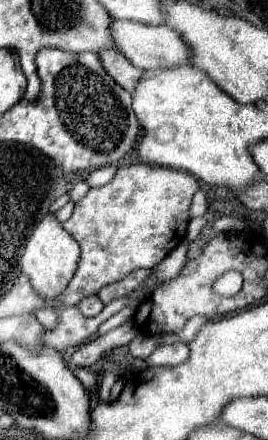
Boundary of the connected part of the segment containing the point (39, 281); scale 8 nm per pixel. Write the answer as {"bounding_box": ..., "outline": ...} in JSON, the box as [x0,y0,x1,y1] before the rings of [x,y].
{"bounding_box":[21,214,79,300],"outline":[[[51,214],[45,216],[25,244],[25,252],[21,256],[21,272],[29,278],[33,290],[41,298],[55,300],[63,294],[63,290],[67,290],[77,264],[79,264],[79,244],[65,232],[63,224],[57,222],[55,216]]]}

